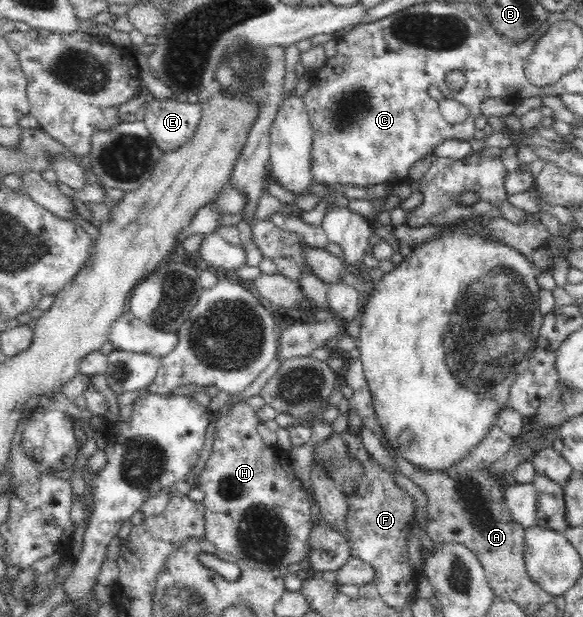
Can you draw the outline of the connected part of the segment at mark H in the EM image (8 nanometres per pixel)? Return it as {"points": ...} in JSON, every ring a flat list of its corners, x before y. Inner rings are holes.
{"points":[[249,403,237,404,233,406,227,415,217,420,215,426,215,437,213,452,206,462,205,469,199,477,200,489,205,493,203,505,205,505,205,529,207,529,206,539,212,542,219,550,234,556,236,559,244,560,247,566,252,566,259,570,273,570,279,568,287,568,291,562,299,562,309,555,309,534,312,533,313,522,311,521,311,502,301,484,301,480,295,477,291,466,291,460,288,452,276,448,275,446,267,446,261,436,256,431,256,425,259,420,255,416,254,409]]}

